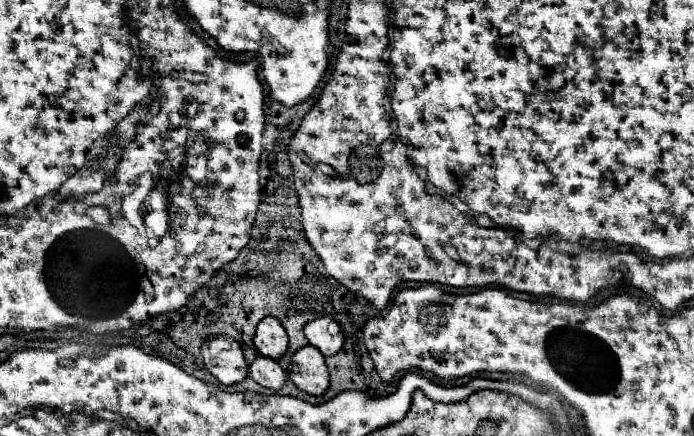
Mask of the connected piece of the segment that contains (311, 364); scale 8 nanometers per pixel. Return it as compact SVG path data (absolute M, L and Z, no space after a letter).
M304 346L298 352L294 352L290 366L290 380L308 394L318 396L326 392L330 380L322 352L314 346Z

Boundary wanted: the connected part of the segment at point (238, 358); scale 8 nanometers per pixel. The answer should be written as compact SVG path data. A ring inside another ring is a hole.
M216 336L216 338L204 340L202 358L204 358L206 370L224 386L232 386L244 380L248 374L242 346L234 338Z

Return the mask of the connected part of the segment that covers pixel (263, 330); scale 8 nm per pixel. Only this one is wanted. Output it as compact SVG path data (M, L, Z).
M266 316L258 328L256 328L256 336L254 336L254 346L262 356L268 356L272 360L278 360L286 348L288 348L288 336L286 330L282 328L282 324L272 318Z

